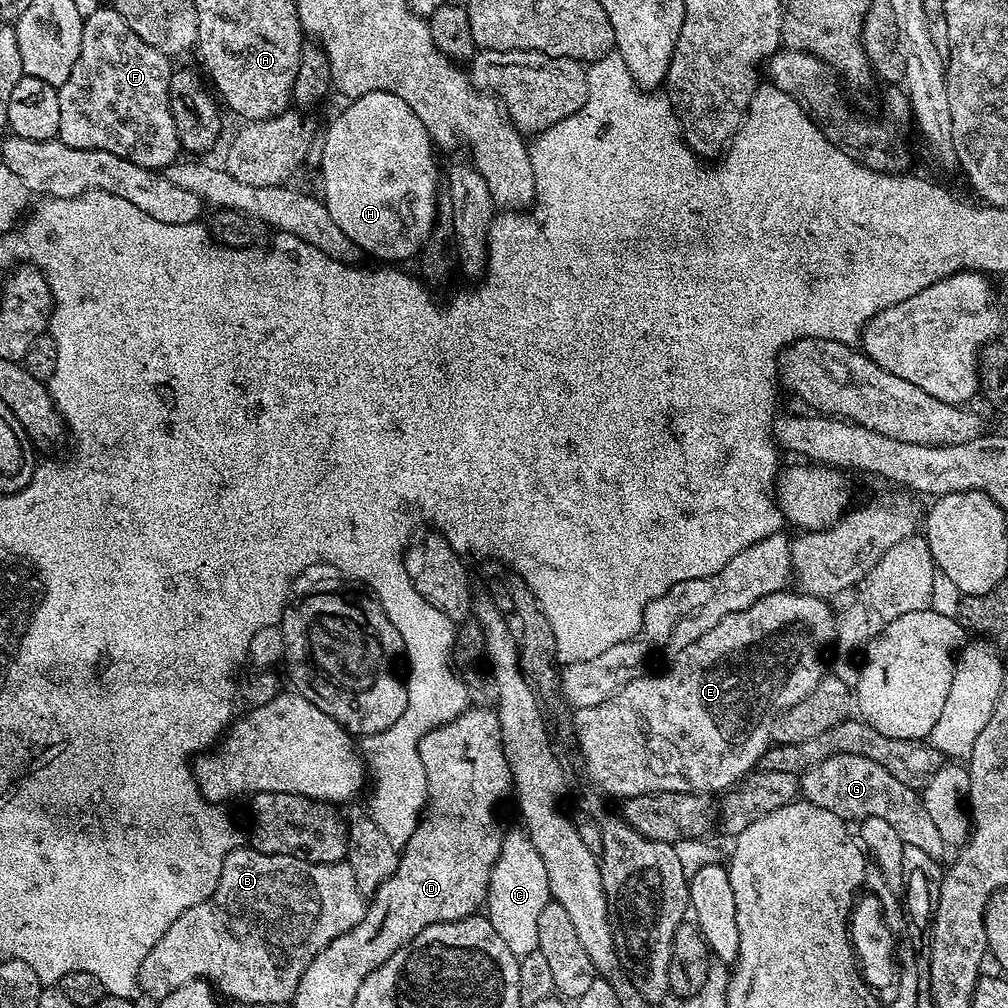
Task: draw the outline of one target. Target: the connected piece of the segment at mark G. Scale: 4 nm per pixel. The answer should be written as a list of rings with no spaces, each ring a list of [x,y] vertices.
[[[838,753],[836,756],[826,757],[823,762],[805,771],[799,777],[799,782],[803,799],[809,804],[822,806],[822,810],[830,810],[830,814],[838,814],[838,818],[846,822],[853,822],[852,820],[861,822],[873,817],[884,818],[897,831],[898,838],[904,845],[918,846],[918,850],[926,850],[926,854],[937,858],[943,857],[942,854],[945,855],[946,849],[942,837],[938,834],[930,814],[926,814],[926,806],[921,793],[917,789],[898,782],[894,775],[880,766],[878,762],[856,753]]]

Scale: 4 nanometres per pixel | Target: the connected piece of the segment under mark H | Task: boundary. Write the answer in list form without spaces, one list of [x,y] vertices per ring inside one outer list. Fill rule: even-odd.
[[[371,92],[370,94],[362,94],[355,97],[332,121],[328,124],[328,129],[324,132],[324,145],[320,148],[320,180],[324,183],[324,193],[322,199],[324,205],[330,210],[330,218],[334,218],[334,222],[338,222],[342,234],[346,234],[346,238],[350,238],[357,244],[361,253],[377,256],[380,262],[400,262],[396,260],[408,260],[417,255],[428,240],[428,235],[432,233],[432,223],[436,221],[436,202],[438,199],[438,187],[436,188],[436,156],[434,145],[430,134],[426,130],[426,126],[422,126],[422,118],[418,118],[418,114],[414,114],[414,110],[410,110],[410,106],[406,106],[406,102],[402,102],[402,98],[398,98],[389,92]]]

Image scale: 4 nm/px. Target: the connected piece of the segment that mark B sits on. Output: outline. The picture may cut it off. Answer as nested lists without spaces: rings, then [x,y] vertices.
[[[237,846],[233,848],[230,854],[222,862],[222,878],[218,878],[218,886],[210,898],[198,902],[198,906],[190,906],[176,921],[170,926],[168,934],[164,940],[161,940],[159,947],[155,948],[148,961],[144,964],[143,978],[144,984],[148,985],[154,992],[174,991],[176,987],[184,983],[194,982],[207,978],[215,987],[215,991],[221,997],[229,996],[232,1000],[237,1000],[240,1004],[285,1004],[296,997],[298,982],[302,974],[306,974],[306,966],[314,962],[314,958],[328,945],[334,942],[342,934],[346,934],[358,922],[362,922],[364,910],[366,907],[366,898],[358,890],[354,882],[354,870],[346,862],[339,864],[311,864],[305,860],[299,860],[293,856],[271,856],[262,854],[257,848],[251,846]]]

